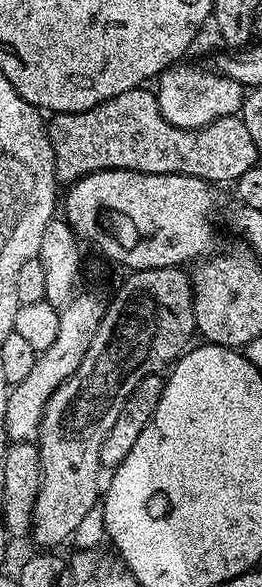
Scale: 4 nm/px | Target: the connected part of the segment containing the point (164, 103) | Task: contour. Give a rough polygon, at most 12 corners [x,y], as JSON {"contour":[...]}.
{"contour":[[209,71],[158,82],[161,115],[202,131],[240,112],[244,86]]}

